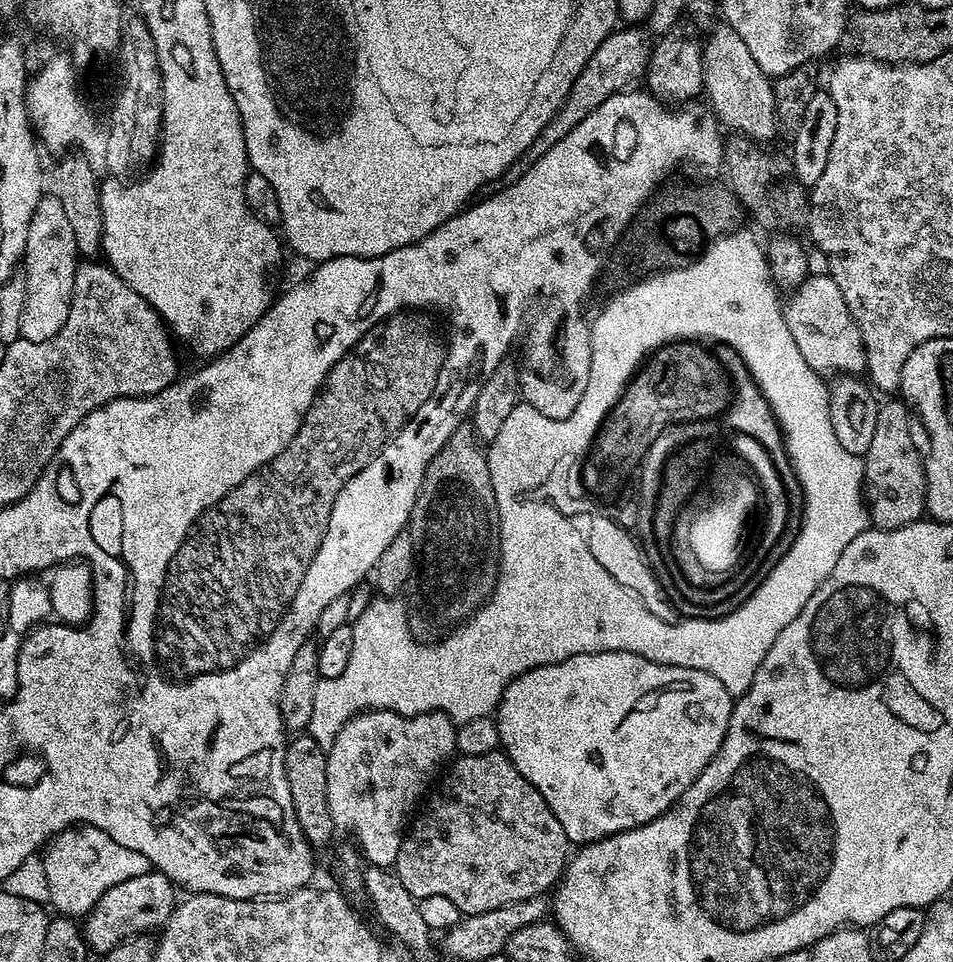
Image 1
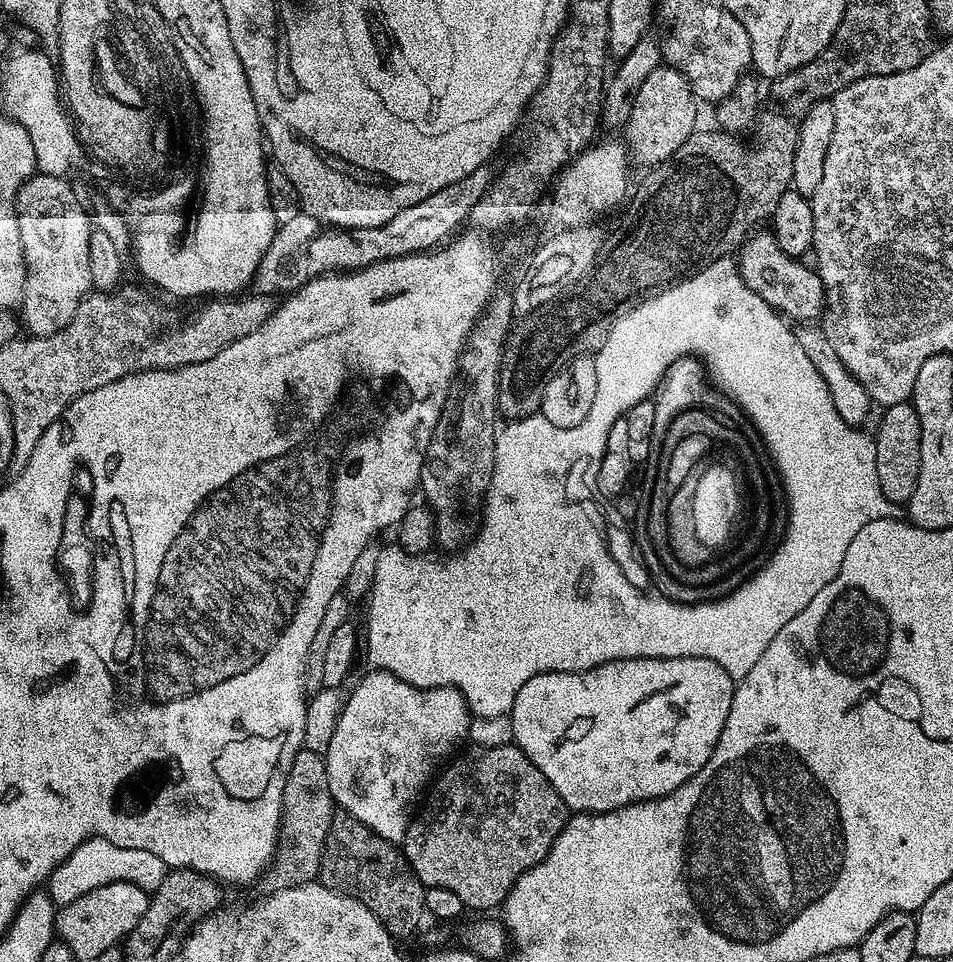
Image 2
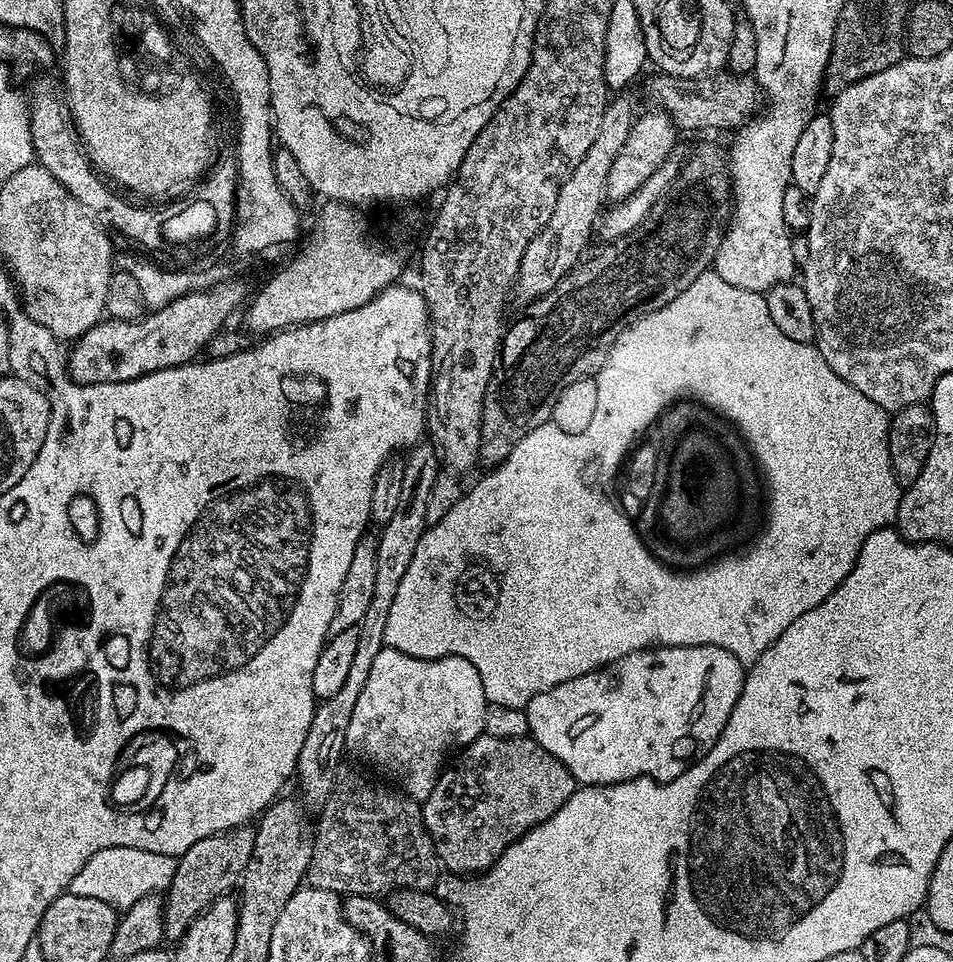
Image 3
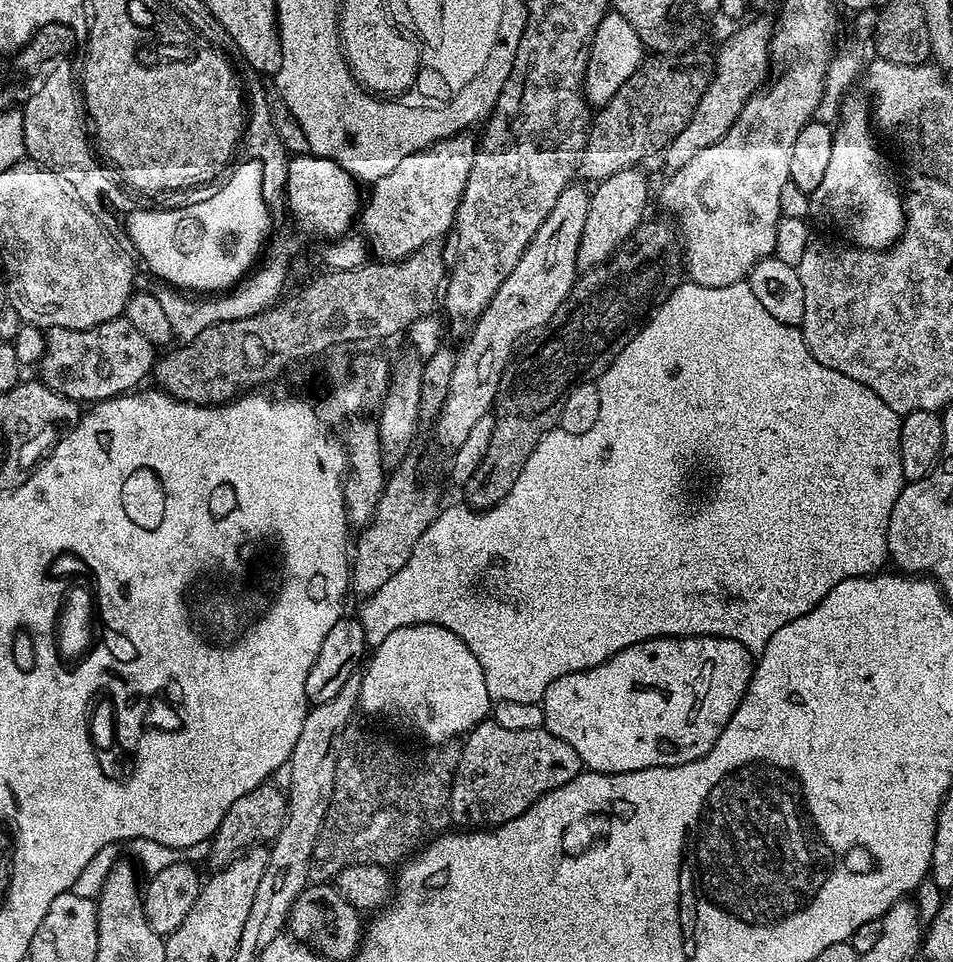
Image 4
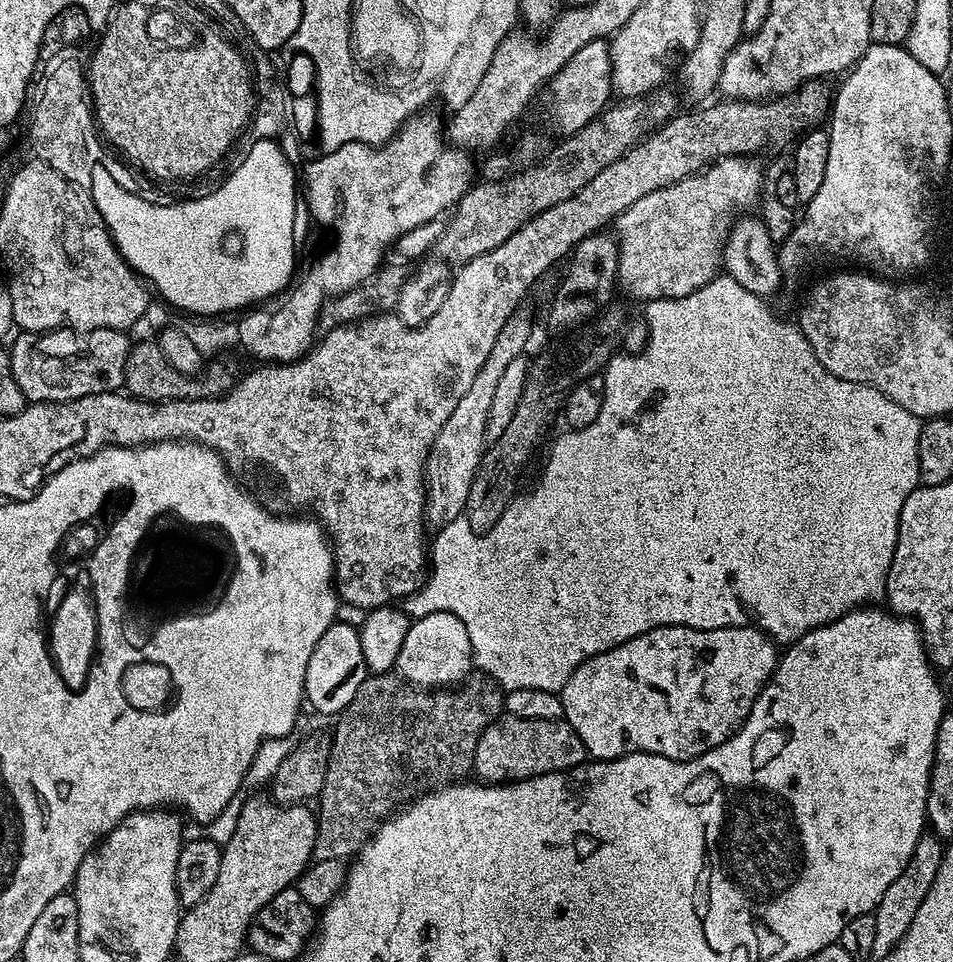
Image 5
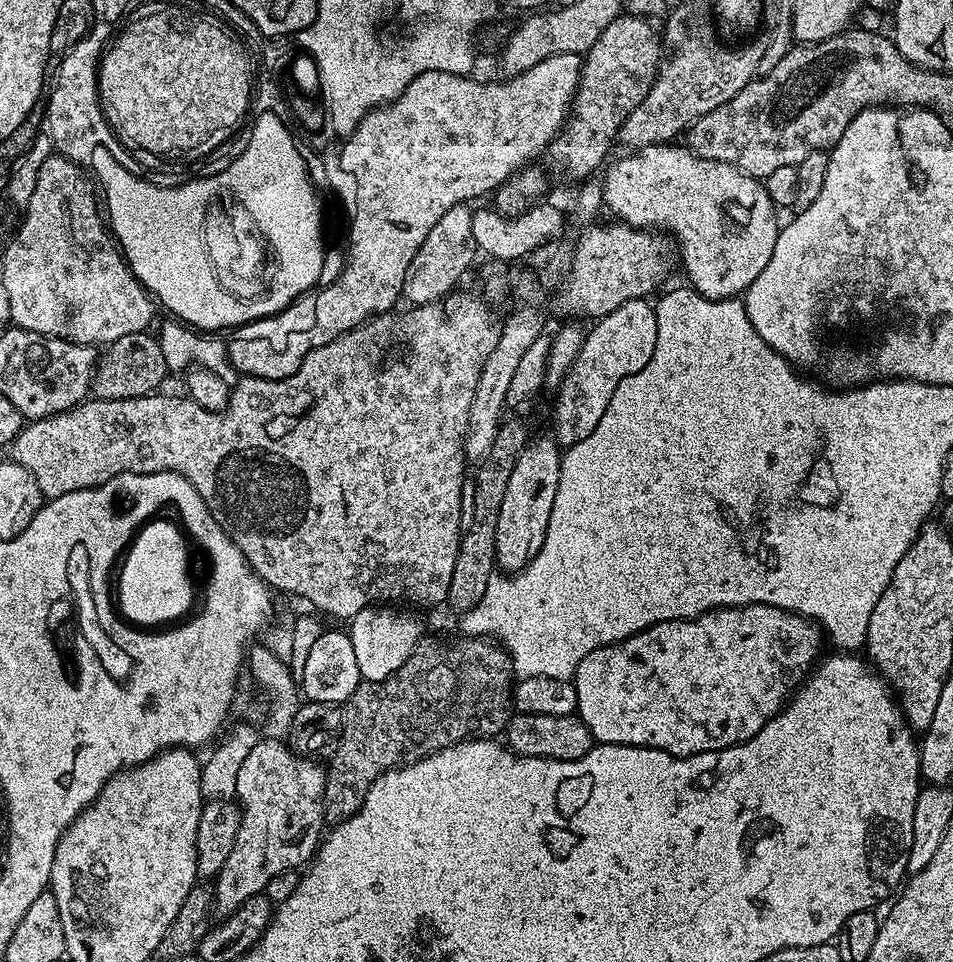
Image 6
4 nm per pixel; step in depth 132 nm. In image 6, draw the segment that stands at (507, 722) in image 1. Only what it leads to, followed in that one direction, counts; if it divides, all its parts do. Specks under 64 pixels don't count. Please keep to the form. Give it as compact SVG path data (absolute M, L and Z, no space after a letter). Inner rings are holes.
M744 604L740 608L713 608L710 612L703 612L701 616L696 616L692 620L667 620L666 622L658 622L654 626L650 626L646 630L642 630L638 634L634 634L630 638L620 640L616 644L607 644L598 650L594 650L590 654L586 654L586 658L582 658L582 662L578 662L578 670L574 677L576 685L576 712L580 720L586 722L586 726L590 730L593 741L596 744L629 744L635 748L657 748L663 752L668 752L672 756L693 756L694 754L702 754L703 752L717 752L723 748L729 748L735 744L741 744L750 739L754 734L758 734L758 730L762 730L762 726L766 726L766 722L770 722L775 716L782 711L786 701L796 691L798 685L803 681L804 677L812 671L814 665L821 659L820 652L820 636L822 637L822 629L814 620L807 620L804 616L799 616L797 612L787 612L781 608L774 606L766 606L765 604Z

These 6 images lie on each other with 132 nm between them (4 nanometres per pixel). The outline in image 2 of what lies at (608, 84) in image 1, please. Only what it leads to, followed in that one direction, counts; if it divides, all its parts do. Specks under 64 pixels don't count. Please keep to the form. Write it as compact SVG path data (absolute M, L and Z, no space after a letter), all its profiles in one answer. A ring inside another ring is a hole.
M491 163L478 166L474 174L466 174L466 178L458 178L458 182L442 186L442 190L434 190L430 198L422 198L422 202L408 206L382 226L333 228L302 210L297 211L297 216L290 217L285 224L283 221L277 227L258 266L256 277L252 279L251 291L276 298L281 294L297 292L303 284L319 276L355 272L357 268L365 268L374 262L386 262L390 258L412 256L416 252L430 252L439 248L461 227L459 224L463 220L467 221L471 217L474 206L487 194L494 179L492 167Z

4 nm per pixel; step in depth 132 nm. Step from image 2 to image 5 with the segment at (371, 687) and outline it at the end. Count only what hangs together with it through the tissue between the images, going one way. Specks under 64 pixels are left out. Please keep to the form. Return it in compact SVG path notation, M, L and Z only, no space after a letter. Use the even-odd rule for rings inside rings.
M449 612L415 617L406 630L394 668L401 680L420 690L447 690L467 680L474 665L470 634L466 634L462 618L454 618Z

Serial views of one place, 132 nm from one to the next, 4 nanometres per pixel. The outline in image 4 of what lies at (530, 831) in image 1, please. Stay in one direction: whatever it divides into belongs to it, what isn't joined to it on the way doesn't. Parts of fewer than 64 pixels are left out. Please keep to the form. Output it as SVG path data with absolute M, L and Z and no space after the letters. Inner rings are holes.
M489 718L463 737L459 749L448 815L453 825L464 830L496 828L518 818L534 802L558 790L558 786L566 786L582 770L574 746L562 738L554 738L545 727L506 730Z

